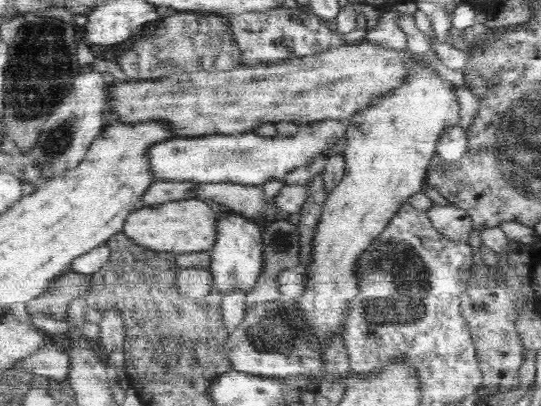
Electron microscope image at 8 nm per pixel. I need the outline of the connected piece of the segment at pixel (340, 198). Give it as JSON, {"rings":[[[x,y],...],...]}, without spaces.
{"rings":[[[424,66],[412,68],[400,85],[383,98],[356,110],[345,120],[347,126],[341,154],[345,159],[345,175],[343,181],[328,194],[316,231],[310,265],[302,272],[306,290],[302,298],[294,300],[306,318],[306,327],[310,326],[318,338],[320,352],[334,334],[340,333],[351,302],[360,293],[355,276],[358,256],[384,232],[395,213],[407,203],[408,197],[424,191],[430,161],[436,155],[438,136],[448,126],[458,124],[459,119],[460,106],[454,84],[430,66]]]}

